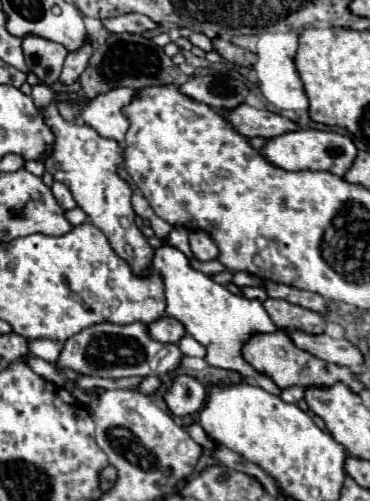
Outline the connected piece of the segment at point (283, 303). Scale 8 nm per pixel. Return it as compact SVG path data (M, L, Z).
M267 298L263 302L263 308L267 310L269 318L275 322L275 326L279 330L297 328L297 330L303 330L309 334L325 332L325 320L319 312L313 312L303 306L291 304L287 300L277 300L277 298Z

